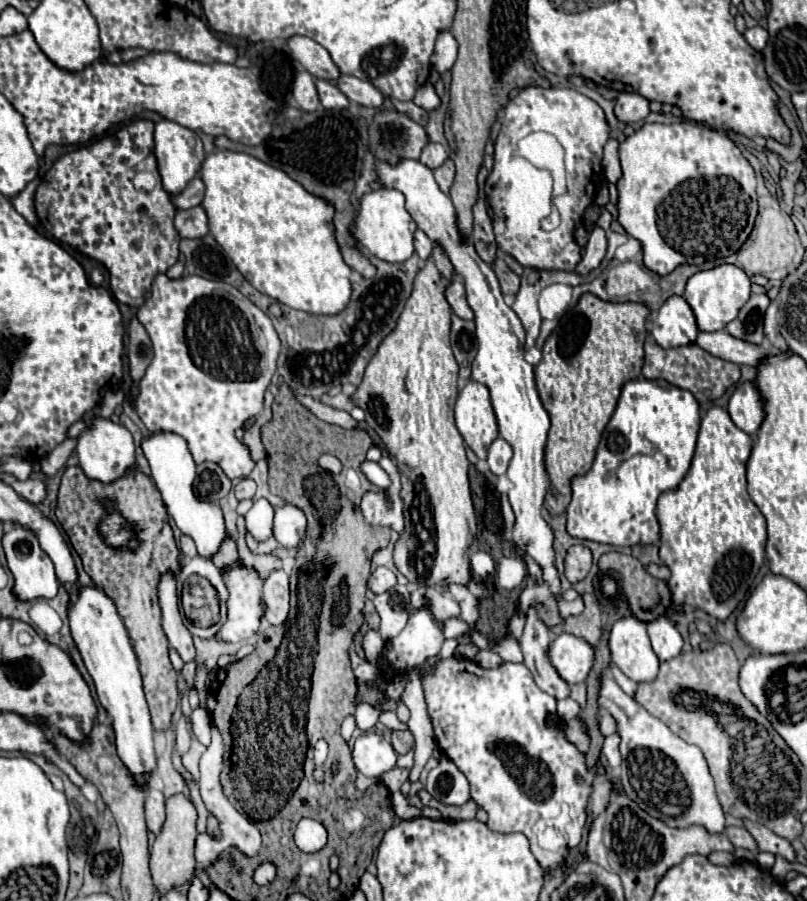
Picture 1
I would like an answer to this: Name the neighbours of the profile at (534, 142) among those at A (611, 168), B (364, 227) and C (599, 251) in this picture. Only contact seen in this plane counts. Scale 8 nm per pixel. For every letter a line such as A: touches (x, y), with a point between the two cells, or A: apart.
A: touches (602, 156)
B: apart
C: touches (579, 261)

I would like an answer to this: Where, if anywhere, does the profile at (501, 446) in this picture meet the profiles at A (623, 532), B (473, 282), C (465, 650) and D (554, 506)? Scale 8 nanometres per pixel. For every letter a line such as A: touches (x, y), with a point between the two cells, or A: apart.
A: apart
B: touches (511, 450)
C: apart
D: apart

